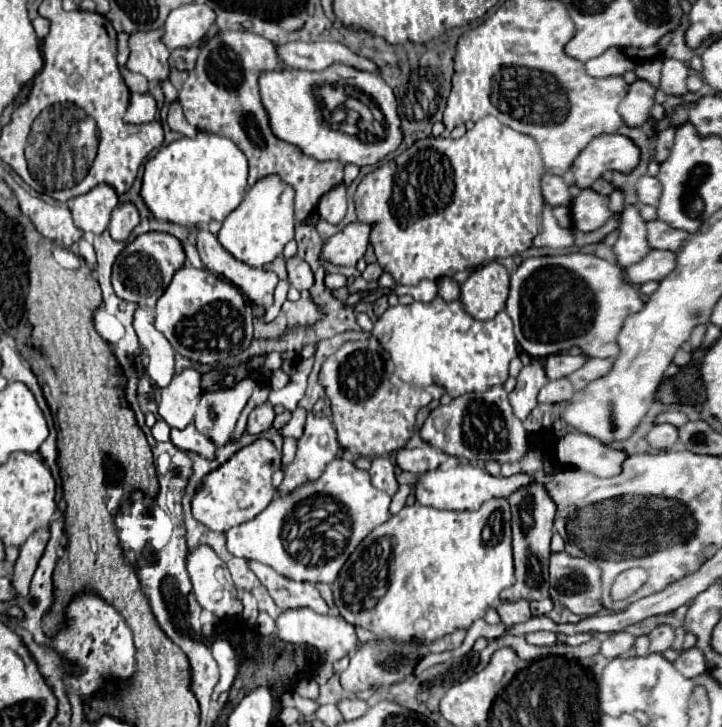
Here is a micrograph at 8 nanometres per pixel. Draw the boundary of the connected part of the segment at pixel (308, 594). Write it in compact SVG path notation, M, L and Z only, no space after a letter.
M247 561L247 565L257 575L257 579L267 587L269 595L275 599L275 603L281 609L311 607L317 613L323 613L323 615L329 613L327 603L321 599L321 595L313 583L291 581L291 579L279 575L277 571L273 571L271 567L257 563L257 561Z

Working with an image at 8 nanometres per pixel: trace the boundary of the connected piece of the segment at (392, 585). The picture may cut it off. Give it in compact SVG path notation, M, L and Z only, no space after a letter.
M489 499L477 511L439 511L439 509L433 509L433 507L423 507L419 503L415 503L411 507L403 507L397 515L393 515L387 523L375 527L359 543L359 547L351 553L345 567L341 569L337 583L341 585L341 599L343 599L343 607L339 607L339 615L345 621L349 621L351 625L359 625L359 627L365 627L365 629L373 631L381 639L389 637L389 639L409 641L409 639L417 637L425 645L429 645L435 639L441 639L443 635L447 635L449 631L455 631L457 627L469 629L475 619L481 619L487 613L487 609L491 609L497 603L499 593L505 587L511 587L515 583L513 555L511 555L511 511L509 511L509 503L507 503L507 499Z

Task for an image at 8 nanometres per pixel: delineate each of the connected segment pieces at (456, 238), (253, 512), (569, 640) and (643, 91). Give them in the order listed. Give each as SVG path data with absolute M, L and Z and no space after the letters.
M487 115L483 119L479 119L473 129L469 129L461 139L443 139L443 137L427 137L427 139L419 139L415 141L409 149L405 149L401 155L397 155L393 161L381 163L375 171L367 173L353 197L355 209L357 209L357 221L359 223L367 223L371 225L371 235L369 235L369 243L375 249L375 257L377 263L381 265L383 271L387 271L397 285L417 285L421 279L437 279L437 277L445 277L445 275L455 275L458 271L475 267L475 265L485 265L491 263L495 259L505 259L517 253L523 253L525 249L531 247L533 237L541 231L541 209L543 209L543 195L541 195L541 187L539 181L545 173L543 161L541 161L541 153L539 153L539 145L535 143L535 139L531 135L513 131L509 125L503 125L497 117Z
M255 439L249 447L237 451L225 465L205 477L203 491L193 499L193 517L211 531L229 531L231 527L257 517L277 491L271 483L271 475L277 469L281 469L281 453L267 439Z
M557 633L557 641L563 645L581 645L585 641L589 641L591 635L589 633L579 633L579 635L565 635L565 633Z
M637 79L635 83L629 85L627 97L619 105L619 113L629 127L637 127L649 119L653 103L655 87L645 79Z

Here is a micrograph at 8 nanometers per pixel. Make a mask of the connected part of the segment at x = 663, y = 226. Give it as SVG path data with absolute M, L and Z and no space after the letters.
M649 221L647 223L649 229L649 245L651 249L667 249L667 251L677 251L681 247L681 243L685 243L687 239L687 231L679 231L669 227L667 223L661 221Z

